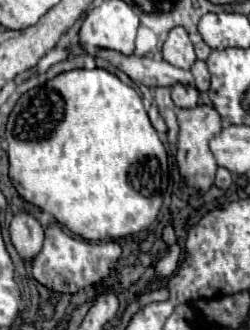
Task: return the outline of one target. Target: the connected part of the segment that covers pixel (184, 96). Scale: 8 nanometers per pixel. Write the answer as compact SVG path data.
M176 83L172 85L172 101L176 107L184 107L184 109L190 109L190 107L196 107L198 105L198 91L194 85L182 85L182 83Z

